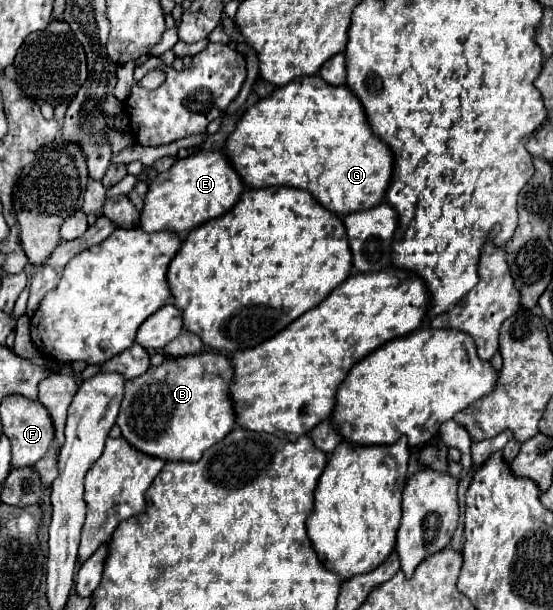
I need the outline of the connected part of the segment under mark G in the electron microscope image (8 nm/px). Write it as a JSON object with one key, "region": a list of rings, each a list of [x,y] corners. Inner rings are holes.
{"region":[[[317,74],[295,78],[277,88],[269,98],[251,106],[227,140],[227,156],[249,188],[289,186],[307,190],[317,202],[327,210],[335,210],[339,216],[379,206],[385,200],[393,176],[393,154],[389,146],[373,134],[361,100],[355,98],[345,84],[331,86]]]}

